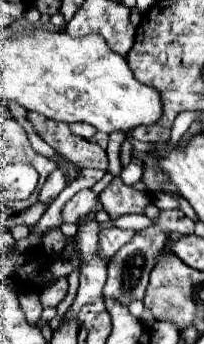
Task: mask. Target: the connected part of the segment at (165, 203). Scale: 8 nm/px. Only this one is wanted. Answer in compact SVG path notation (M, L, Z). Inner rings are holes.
M157 193L152 200L152 203L161 210L178 209L178 202L167 193Z

